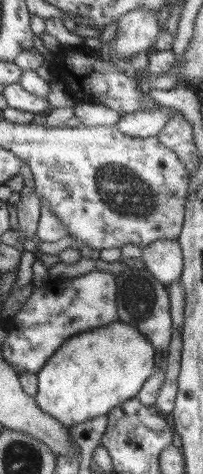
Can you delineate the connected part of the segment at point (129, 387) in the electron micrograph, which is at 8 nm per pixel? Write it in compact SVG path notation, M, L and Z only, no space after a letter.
M124 321L93 328L70 337L37 372L38 408L70 429L73 424L107 415L121 402L137 397L156 369L156 351L134 326Z

